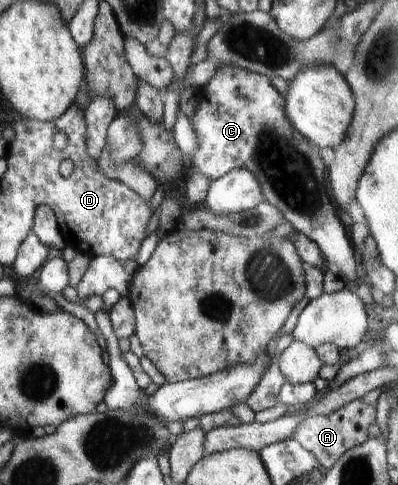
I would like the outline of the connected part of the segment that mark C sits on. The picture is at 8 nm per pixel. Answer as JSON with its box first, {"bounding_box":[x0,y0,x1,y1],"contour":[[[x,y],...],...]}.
{"bounding_box":[187,64,366,284],"contour":[[[220,64],[212,79],[196,91],[195,99],[197,103],[190,121],[200,147],[189,160],[187,159],[189,167],[193,166],[196,172],[203,173],[210,181],[220,179],[235,169],[249,171],[259,183],[264,201],[275,205],[296,232],[303,233],[315,241],[324,261],[336,267],[346,283],[357,280],[357,283],[366,284],[363,279],[357,279],[357,249],[352,243],[352,238],[346,236],[336,212],[336,205],[330,201],[328,195],[328,169],[322,162],[318,148],[298,133],[289,117],[285,116],[285,99],[272,86],[270,78],[232,64]]]}

